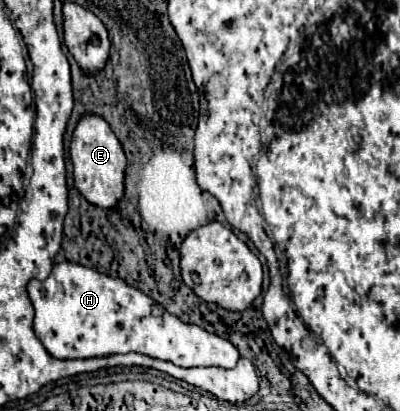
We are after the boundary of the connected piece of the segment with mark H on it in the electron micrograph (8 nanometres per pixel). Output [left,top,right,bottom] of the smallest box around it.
[27,263,239,369]

